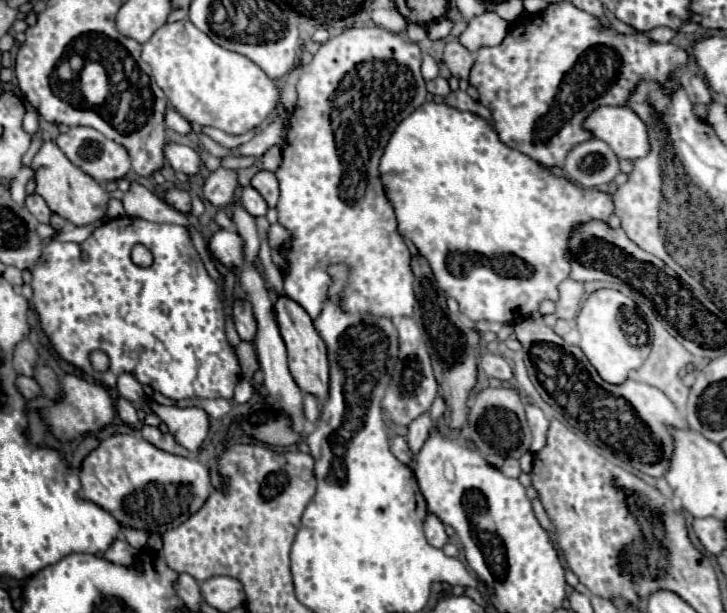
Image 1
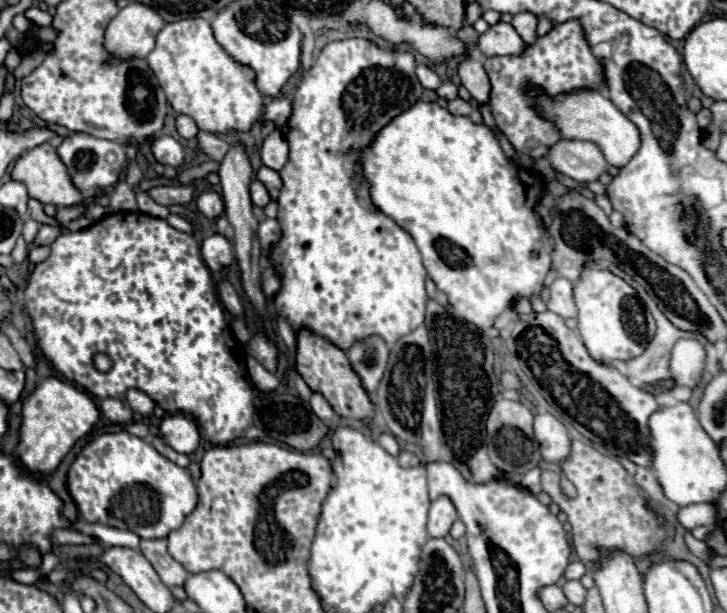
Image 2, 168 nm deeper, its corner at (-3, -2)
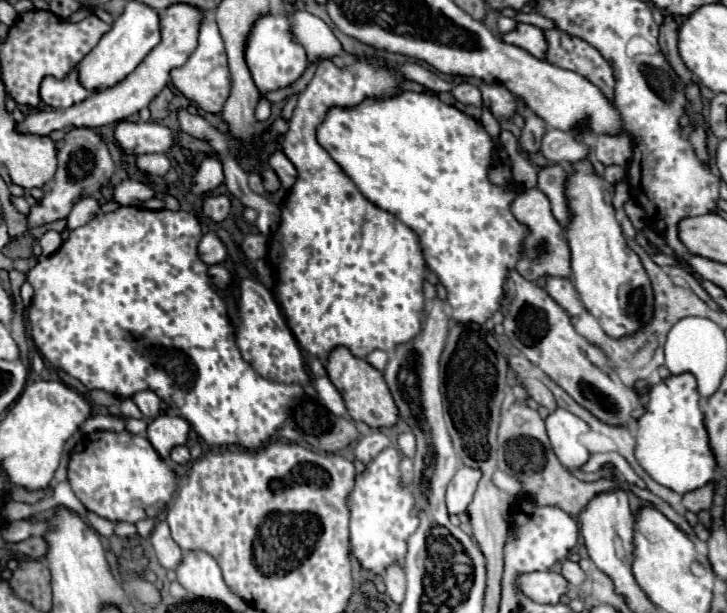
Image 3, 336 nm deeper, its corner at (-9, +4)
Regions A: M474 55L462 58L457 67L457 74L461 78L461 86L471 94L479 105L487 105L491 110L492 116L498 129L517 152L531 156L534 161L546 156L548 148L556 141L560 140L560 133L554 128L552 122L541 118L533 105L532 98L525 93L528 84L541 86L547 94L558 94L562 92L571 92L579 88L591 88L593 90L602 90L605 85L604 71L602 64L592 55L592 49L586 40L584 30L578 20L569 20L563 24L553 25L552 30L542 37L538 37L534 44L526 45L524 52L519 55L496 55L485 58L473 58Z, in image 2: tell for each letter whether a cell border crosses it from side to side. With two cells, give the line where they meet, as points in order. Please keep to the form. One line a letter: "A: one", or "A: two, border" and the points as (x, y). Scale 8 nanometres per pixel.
A: two, border (482, 58), (483, 68), (490, 82), (488, 105)

